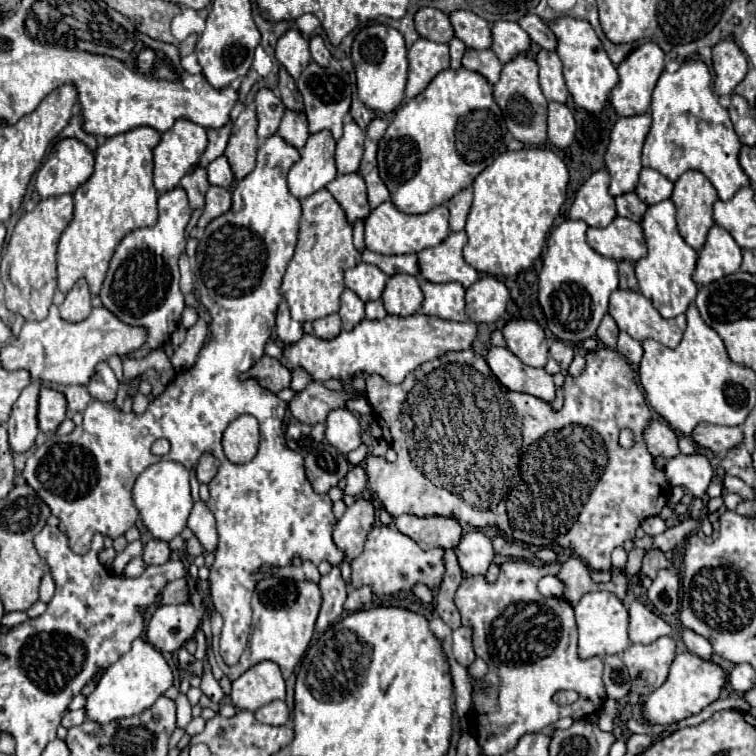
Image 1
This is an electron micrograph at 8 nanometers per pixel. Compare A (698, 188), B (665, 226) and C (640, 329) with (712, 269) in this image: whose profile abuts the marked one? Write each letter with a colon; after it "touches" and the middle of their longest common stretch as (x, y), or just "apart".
A: touches (706, 238)
B: touches (694, 270)
C: apart

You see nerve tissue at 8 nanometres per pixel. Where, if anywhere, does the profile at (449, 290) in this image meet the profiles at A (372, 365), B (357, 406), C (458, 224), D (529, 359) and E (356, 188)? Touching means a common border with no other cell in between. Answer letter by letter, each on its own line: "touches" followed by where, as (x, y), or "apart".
A: touches (442, 318)
B: apart
C: apart
D: apart
E: apart

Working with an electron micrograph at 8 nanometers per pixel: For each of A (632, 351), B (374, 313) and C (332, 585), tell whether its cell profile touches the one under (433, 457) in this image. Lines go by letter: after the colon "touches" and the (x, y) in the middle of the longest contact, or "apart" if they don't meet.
A: touches (625, 358)
B: apart
C: apart

